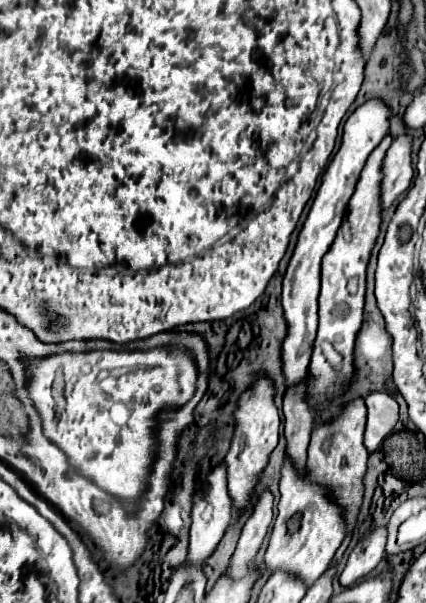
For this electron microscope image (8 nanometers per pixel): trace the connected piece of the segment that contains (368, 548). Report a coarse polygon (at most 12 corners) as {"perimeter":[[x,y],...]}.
{"perimeter":[[385,529],[355,545],[339,577],[343,587],[363,579],[385,555]]}

